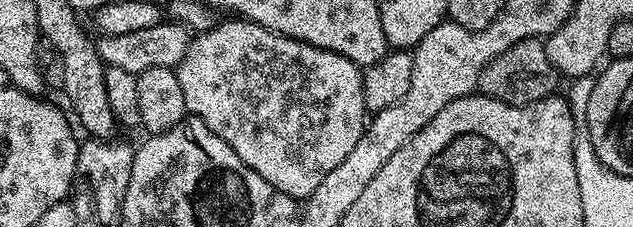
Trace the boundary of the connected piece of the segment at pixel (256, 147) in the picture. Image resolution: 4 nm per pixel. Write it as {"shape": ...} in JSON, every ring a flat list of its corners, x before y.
{"shape":[[226,18,212,30,197,33,191,39,188,50,178,63,176,71,180,90,184,90,187,113,200,118,200,122,204,122,204,126,208,126,208,130,212,130,212,134,216,134,216,138,224,138,224,142,228,142,228,146,232,146,232,150,236,150,236,158,240,158,240,162,244,162,244,166,256,170,256,174,260,174,260,178,264,178,264,182,268,182,276,190,280,190,299,202,305,201,307,196,311,196,316,190,316,186,320,186,320,182,324,182,324,177,332,174,332,170,336,170,336,166,340,166,340,162,344,162,344,158,348,158,348,154,356,146,356,142,360,142,368,123,364,86,362,85,363,69,359,65,335,52,305,44,287,36,278,36,275,32,269,32,267,28,251,20]]}

